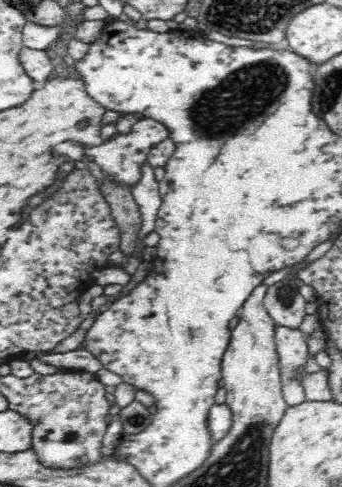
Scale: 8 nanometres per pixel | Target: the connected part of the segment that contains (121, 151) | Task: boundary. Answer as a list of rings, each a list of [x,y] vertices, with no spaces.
[[[143,118],[133,124],[129,133],[118,133],[111,140],[102,142],[99,146],[84,149],[84,154],[85,158],[93,159],[100,166],[104,175],[109,175],[109,177],[133,186],[141,176],[140,164],[146,161],[147,153],[151,147],[159,144],[168,136],[169,131],[163,124],[149,118]]]

